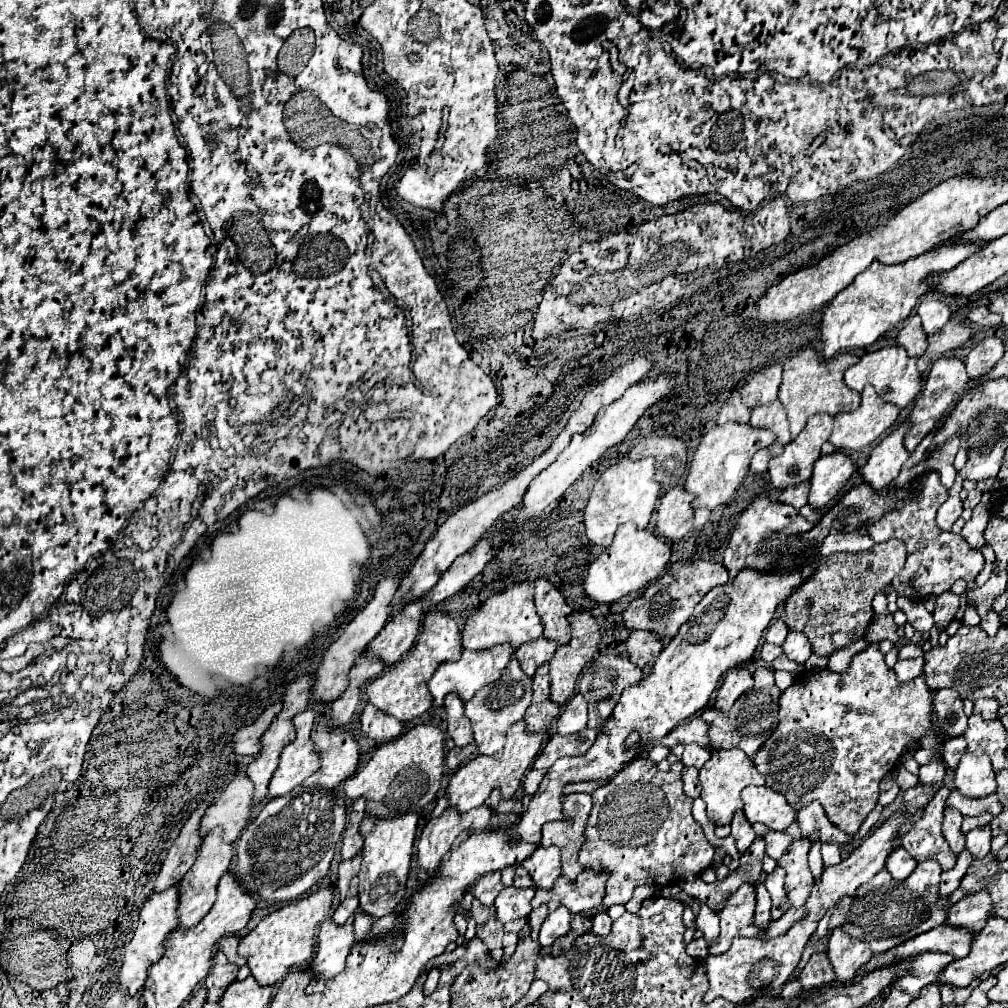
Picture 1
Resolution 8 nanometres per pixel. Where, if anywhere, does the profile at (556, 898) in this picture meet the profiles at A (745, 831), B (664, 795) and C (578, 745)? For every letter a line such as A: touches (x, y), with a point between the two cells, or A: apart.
A: apart
B: touches (604, 884)
C: apart

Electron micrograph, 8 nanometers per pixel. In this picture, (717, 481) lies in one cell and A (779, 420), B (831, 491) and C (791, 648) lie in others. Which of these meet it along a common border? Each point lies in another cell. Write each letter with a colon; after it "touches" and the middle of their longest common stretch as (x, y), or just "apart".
A: touches (764, 428)
B: apart
C: apart

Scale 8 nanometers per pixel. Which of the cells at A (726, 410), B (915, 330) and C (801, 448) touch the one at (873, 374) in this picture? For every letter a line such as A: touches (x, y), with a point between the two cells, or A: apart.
A: apart
B: touches (905, 350)
C: apart

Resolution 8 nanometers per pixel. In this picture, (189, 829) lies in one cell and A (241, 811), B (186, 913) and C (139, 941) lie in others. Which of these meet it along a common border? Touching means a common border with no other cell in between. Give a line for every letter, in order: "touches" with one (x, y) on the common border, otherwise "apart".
A: touches (200, 819)
B: touches (194, 861)
C: touches (165, 889)

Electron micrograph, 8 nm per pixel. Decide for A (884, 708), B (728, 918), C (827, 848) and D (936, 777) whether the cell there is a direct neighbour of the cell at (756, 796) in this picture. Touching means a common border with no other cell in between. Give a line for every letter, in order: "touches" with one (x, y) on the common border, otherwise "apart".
A: touches (782, 795)
B: apart
C: apart
D: apart

